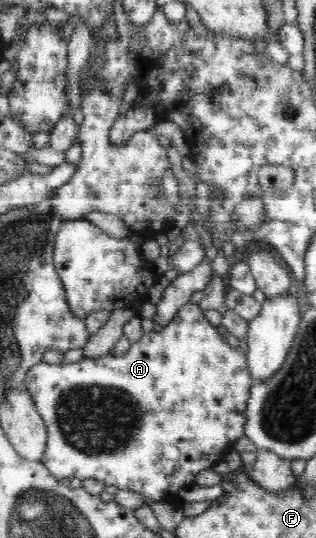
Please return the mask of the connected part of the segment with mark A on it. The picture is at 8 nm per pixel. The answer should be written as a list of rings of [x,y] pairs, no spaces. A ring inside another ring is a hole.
[[[186,303],[179,308],[178,314],[163,328],[156,328],[150,333],[144,333],[141,338],[131,344],[129,350],[122,356],[104,355],[95,359],[83,357],[74,363],[48,364],[44,361],[30,367],[25,376],[25,388],[31,393],[32,400],[44,421],[47,429],[47,444],[41,464],[56,479],[75,477],[84,481],[95,479],[108,486],[116,486],[118,489],[128,492],[140,493],[146,501],[146,505],[153,503],[176,504],[177,493],[185,487],[194,484],[196,476],[204,470],[213,469],[229,454],[230,446],[234,440],[244,436],[246,428],[246,401],[251,394],[253,378],[246,366],[246,360],[242,358],[242,352],[236,347],[228,346],[228,340],[222,340],[218,330],[204,316],[204,311],[194,303]]]

